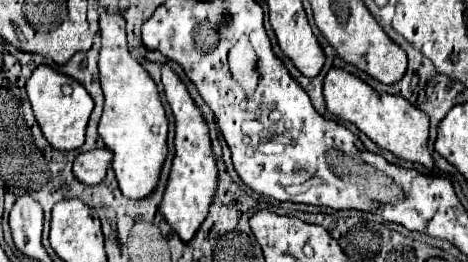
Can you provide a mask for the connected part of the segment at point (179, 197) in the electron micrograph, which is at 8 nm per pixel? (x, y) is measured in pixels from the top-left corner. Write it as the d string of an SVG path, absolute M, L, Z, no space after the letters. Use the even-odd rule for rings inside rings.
M162 67L162 85L166 101L174 113L176 119L176 135L174 135L174 161L168 175L168 183L162 195L160 213L168 221L168 225L180 235L182 241L190 241L202 221L208 215L208 205L212 203L212 197L216 193L216 163L212 157L212 145L208 137L206 121L202 119L200 109L194 105L192 97L188 95L184 83L178 79L178 75L168 67Z

